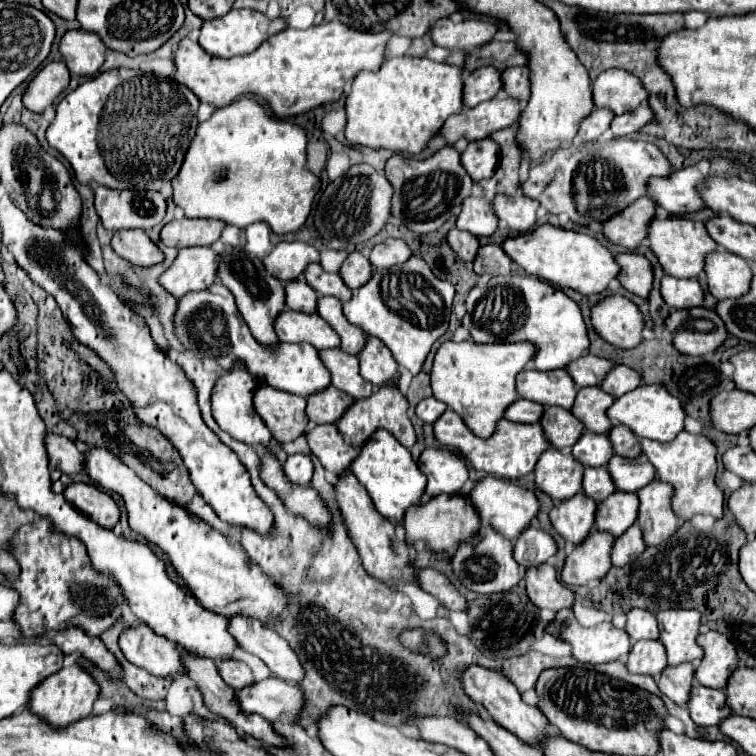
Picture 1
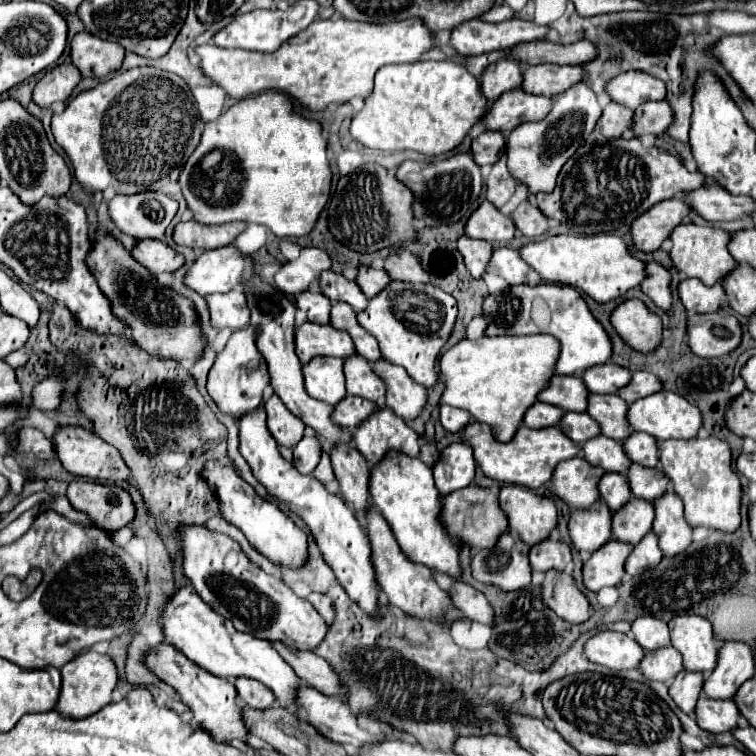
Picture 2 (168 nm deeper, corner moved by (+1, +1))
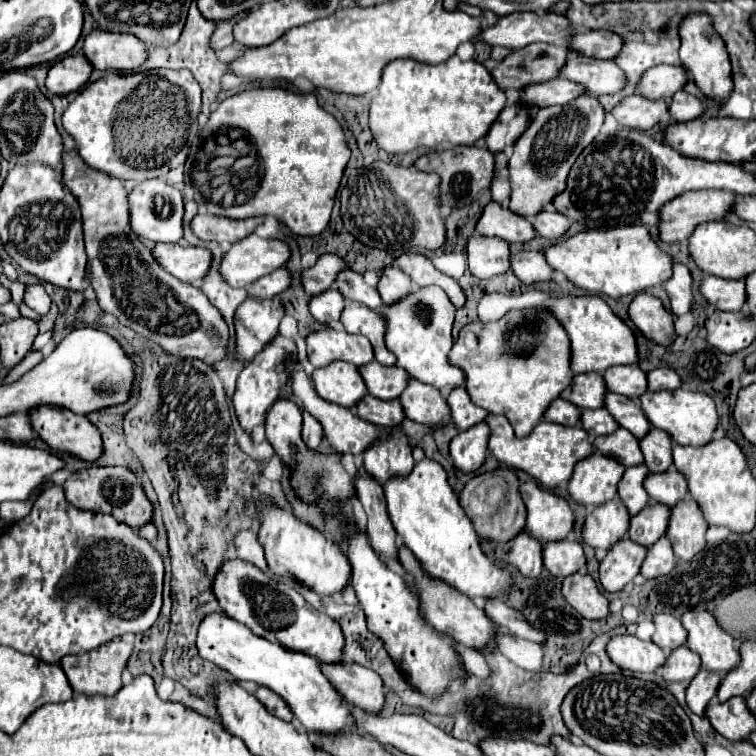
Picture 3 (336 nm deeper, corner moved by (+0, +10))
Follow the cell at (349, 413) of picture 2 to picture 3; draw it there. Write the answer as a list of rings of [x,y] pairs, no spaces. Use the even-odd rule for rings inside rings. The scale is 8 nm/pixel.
[[[370,394],[364,398],[364,402],[360,402],[360,406],[356,406],[356,412],[362,420],[382,426],[386,430],[396,428],[406,418],[400,400],[378,400]]]

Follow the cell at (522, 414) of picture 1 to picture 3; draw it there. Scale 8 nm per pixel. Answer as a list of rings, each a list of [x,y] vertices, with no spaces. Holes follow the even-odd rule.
[[[554,400],[552,406],[546,410],[544,414],[544,420],[548,422],[556,422],[556,424],[562,424],[562,426],[576,426],[580,422],[580,414],[582,410],[578,406],[574,406],[572,402],[568,400]]]

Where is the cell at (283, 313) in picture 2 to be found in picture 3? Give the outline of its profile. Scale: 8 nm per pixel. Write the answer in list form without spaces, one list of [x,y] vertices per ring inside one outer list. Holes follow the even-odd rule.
[[[288,362],[288,370],[292,372],[292,392],[294,392],[294,396],[302,402],[304,410],[308,410],[312,416],[316,416],[316,420],[322,424],[324,434],[326,434],[326,438],[328,438],[328,442],[330,442],[332,448],[336,448],[342,454],[348,452],[348,454],[356,456],[356,454],[362,454],[366,448],[370,448],[376,440],[382,438],[382,432],[378,430],[378,426],[362,420],[356,412],[352,412],[352,410],[340,410],[340,406],[332,406],[330,402],[324,402],[316,394],[314,386],[312,386],[312,382],[308,378],[308,374],[302,370],[302,366],[298,362]]]

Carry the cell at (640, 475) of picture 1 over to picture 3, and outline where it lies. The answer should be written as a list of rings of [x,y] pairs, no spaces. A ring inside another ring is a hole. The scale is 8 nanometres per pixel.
[[[676,468],[668,470],[668,474],[650,474],[644,486],[652,502],[666,504],[670,508],[688,496],[688,482]]]

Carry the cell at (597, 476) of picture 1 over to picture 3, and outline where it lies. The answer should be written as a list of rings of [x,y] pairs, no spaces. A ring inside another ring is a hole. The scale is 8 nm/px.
[[[646,464],[640,466],[632,466],[624,472],[624,478],[620,480],[618,486],[618,494],[622,498],[622,502],[628,506],[628,512],[632,516],[636,516],[642,508],[646,508],[650,504],[650,496],[644,490],[644,480],[650,474],[650,470],[646,468]]]

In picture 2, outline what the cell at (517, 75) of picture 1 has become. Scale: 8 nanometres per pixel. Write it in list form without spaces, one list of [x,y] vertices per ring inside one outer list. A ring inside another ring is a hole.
[[[533,65],[523,69],[521,89],[529,95],[555,95],[583,81],[583,69],[577,65]]]

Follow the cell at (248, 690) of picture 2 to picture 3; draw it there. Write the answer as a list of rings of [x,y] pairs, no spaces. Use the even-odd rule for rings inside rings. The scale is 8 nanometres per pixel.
[[[260,686],[260,688],[256,690],[256,698],[258,698],[258,700],[266,706],[266,710],[268,710],[270,714],[274,714],[276,718],[286,720],[286,722],[290,722],[290,720],[294,718],[294,714],[292,714],[292,710],[288,708],[288,704],[286,704],[278,694],[274,694],[272,690]]]

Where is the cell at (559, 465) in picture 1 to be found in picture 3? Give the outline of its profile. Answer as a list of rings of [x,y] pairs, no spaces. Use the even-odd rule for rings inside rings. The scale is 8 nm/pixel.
[[[592,454],[576,466],[576,474],[568,484],[570,496],[584,506],[600,506],[618,494],[618,482],[622,480],[624,466],[604,454]]]

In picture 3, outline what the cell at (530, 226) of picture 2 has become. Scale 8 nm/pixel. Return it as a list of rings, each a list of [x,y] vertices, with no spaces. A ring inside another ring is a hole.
[[[544,210],[544,212],[540,212],[532,220],[532,224],[534,224],[534,228],[536,228],[536,232],[540,236],[550,238],[550,240],[562,238],[570,230],[570,226],[572,226],[570,218],[566,218],[564,214],[556,212],[556,210]]]

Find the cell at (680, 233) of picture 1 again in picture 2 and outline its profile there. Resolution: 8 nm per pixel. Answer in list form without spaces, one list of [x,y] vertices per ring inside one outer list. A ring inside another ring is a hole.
[[[679,223],[671,235],[669,235],[673,247],[669,251],[669,257],[679,273],[685,277],[697,277],[705,285],[715,285],[721,281],[721,277],[731,271],[735,265],[735,259],[727,251],[729,233],[723,229],[715,229],[709,225],[695,225],[695,223]]]

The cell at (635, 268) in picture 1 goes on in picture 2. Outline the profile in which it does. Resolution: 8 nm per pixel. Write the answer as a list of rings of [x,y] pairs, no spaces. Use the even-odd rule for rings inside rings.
[[[655,261],[645,263],[645,279],[641,281],[639,289],[663,311],[669,311],[671,307],[669,283],[671,283],[671,275],[665,267],[661,267]]]

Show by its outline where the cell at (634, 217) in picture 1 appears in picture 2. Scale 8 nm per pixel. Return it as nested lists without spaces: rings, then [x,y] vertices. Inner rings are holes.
[[[679,195],[667,201],[655,203],[651,209],[647,209],[631,223],[629,233],[631,233],[633,245],[639,251],[659,249],[661,243],[673,231],[673,227],[685,221],[687,213],[689,213],[689,205]]]

